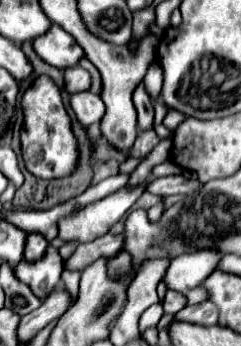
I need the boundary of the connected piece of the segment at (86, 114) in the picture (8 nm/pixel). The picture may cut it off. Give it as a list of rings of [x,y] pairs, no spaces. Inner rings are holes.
[[[77,92],[77,94],[71,96],[69,104],[71,104],[77,120],[81,124],[85,124],[85,126],[87,124],[89,126],[91,124],[99,124],[101,118],[103,118],[103,114],[105,114],[105,104],[93,92]]]

